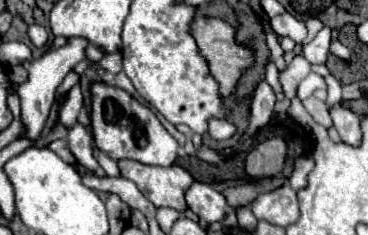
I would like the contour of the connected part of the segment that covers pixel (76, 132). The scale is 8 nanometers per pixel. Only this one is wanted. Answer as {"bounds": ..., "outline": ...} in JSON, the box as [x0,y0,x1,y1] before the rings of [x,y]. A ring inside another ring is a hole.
{"bounds":[67,122,105,176],"outline":[[[79,122],[75,126],[71,126],[69,134],[67,134],[67,140],[69,140],[71,154],[77,158],[79,164],[83,164],[95,176],[105,176],[105,172],[99,168],[97,160],[93,158],[93,152],[91,152],[91,132],[85,126],[81,126]]]}

